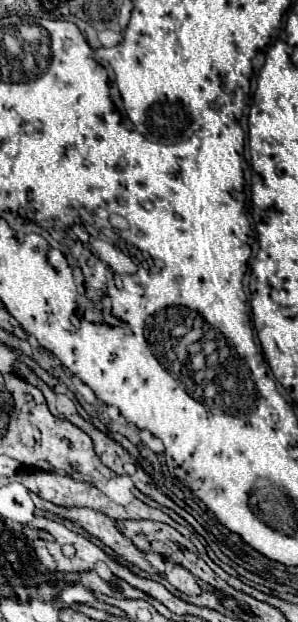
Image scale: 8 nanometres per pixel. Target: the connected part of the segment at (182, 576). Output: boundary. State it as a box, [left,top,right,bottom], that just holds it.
[163,561,201,595]

